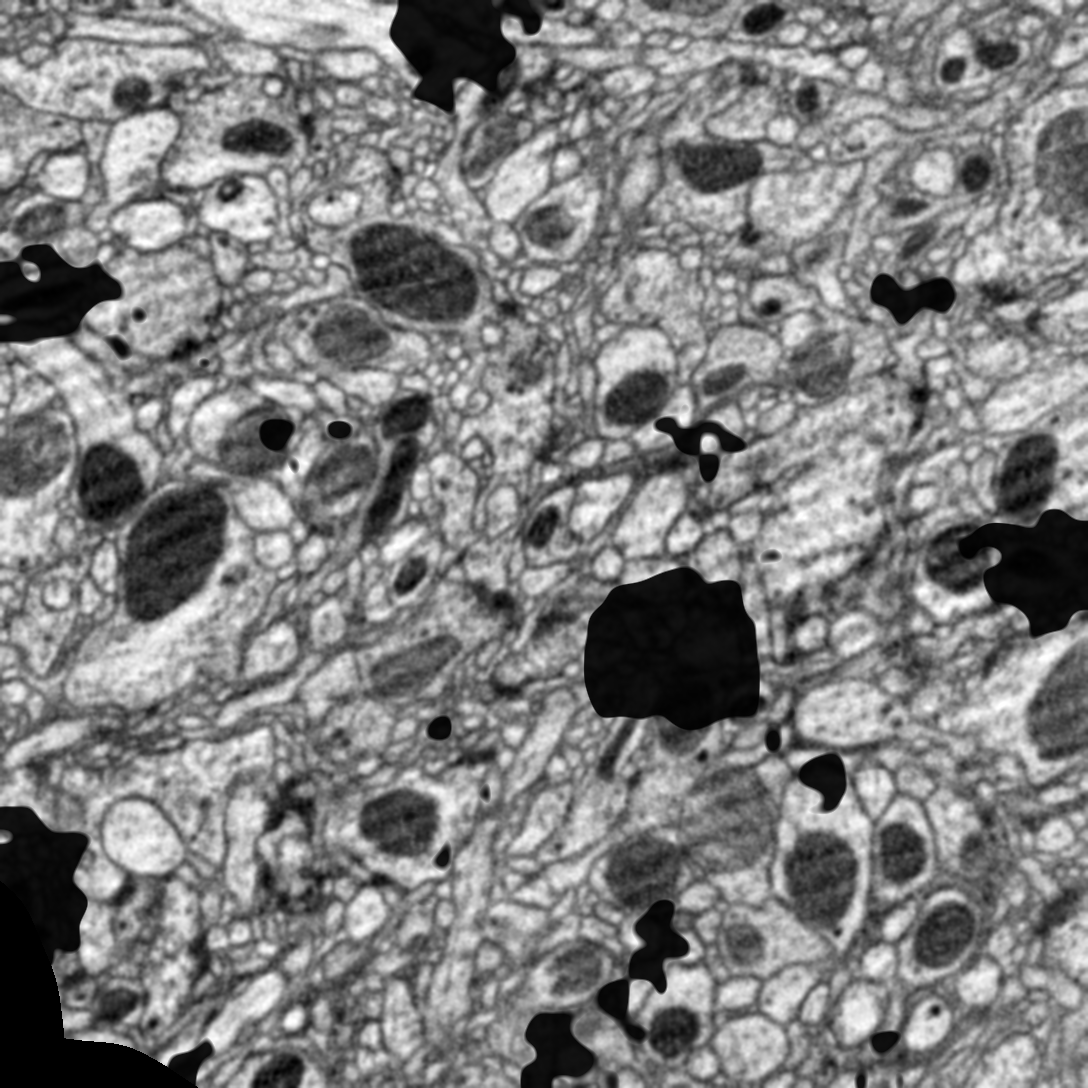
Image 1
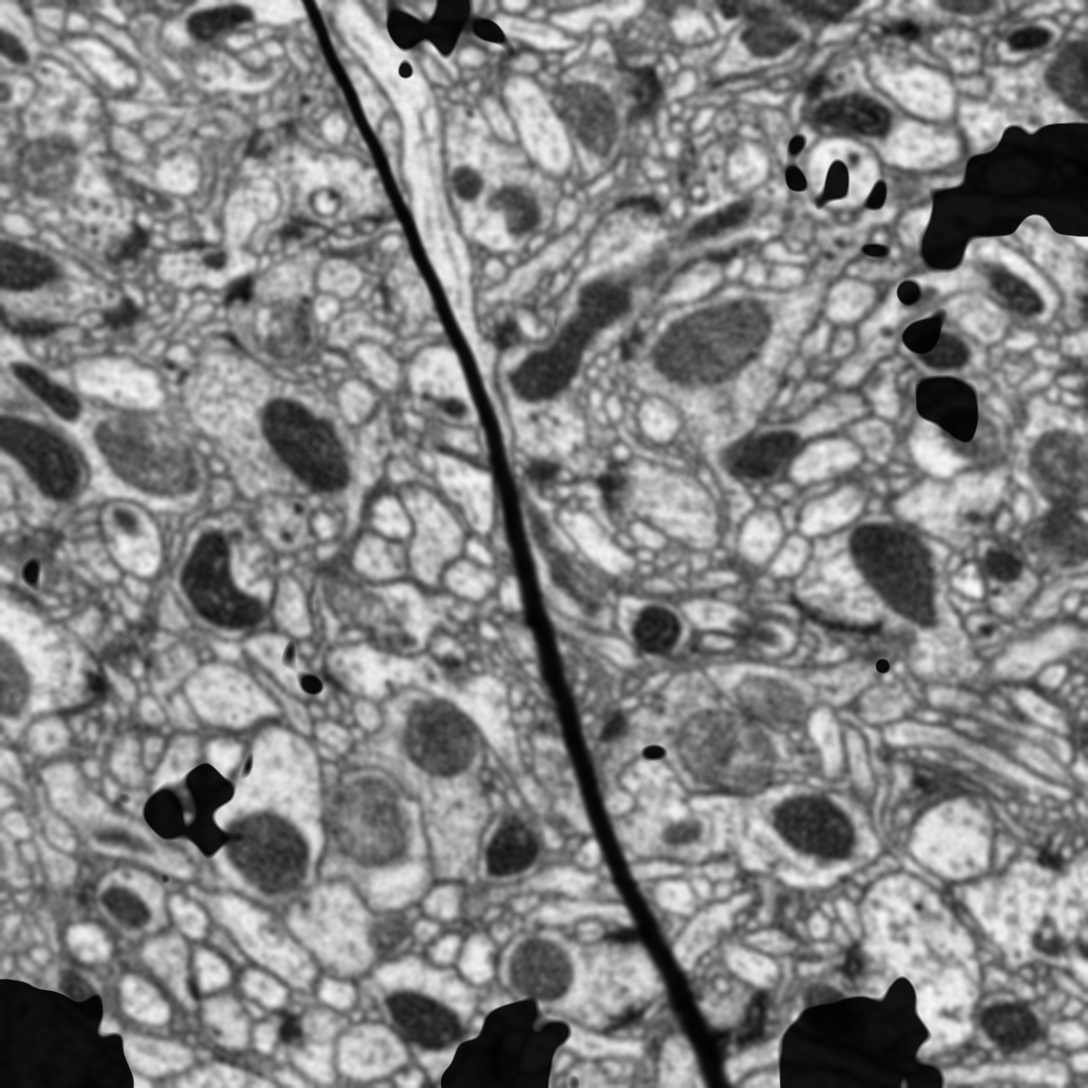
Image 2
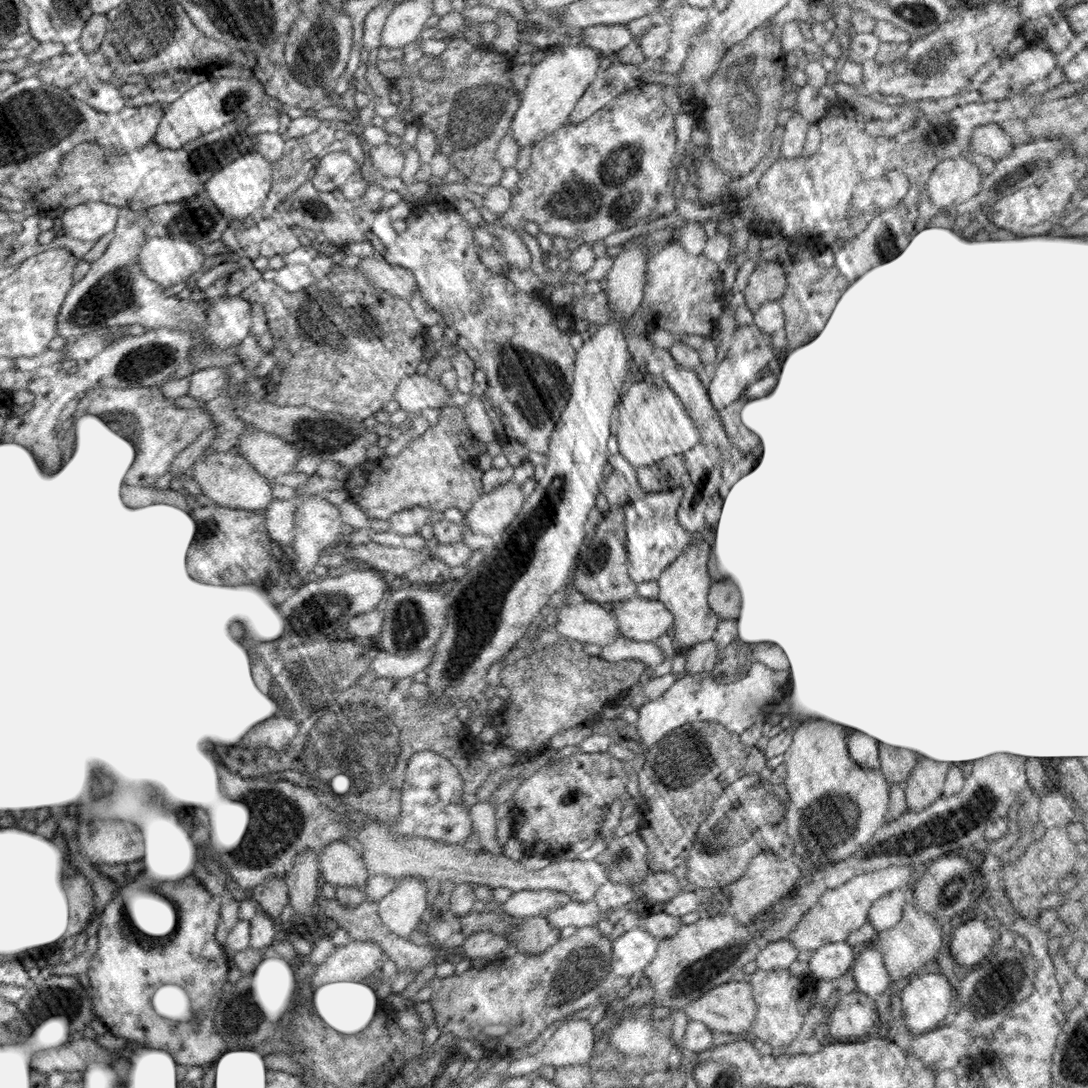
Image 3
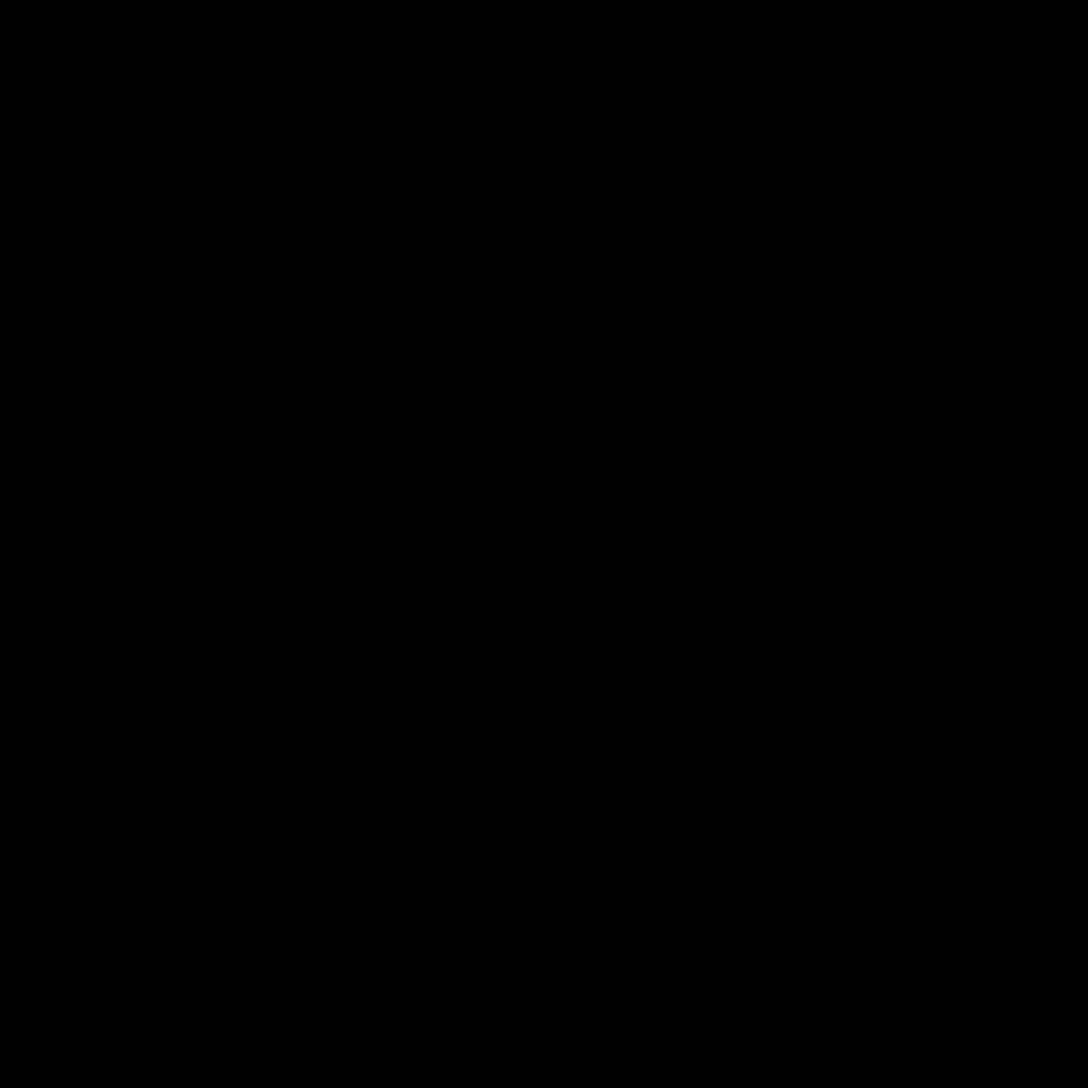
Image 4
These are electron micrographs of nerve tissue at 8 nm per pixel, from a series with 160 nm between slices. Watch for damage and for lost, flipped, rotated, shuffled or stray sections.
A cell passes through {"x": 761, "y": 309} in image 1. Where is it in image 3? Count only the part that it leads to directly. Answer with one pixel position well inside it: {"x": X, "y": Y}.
{"x": 766, "y": 283}

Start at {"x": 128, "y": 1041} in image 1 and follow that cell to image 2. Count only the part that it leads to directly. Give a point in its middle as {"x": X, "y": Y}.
{"x": 1070, "y": 1034}

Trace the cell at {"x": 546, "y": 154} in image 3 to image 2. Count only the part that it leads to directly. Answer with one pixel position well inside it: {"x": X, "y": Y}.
{"x": 500, "y": 203}

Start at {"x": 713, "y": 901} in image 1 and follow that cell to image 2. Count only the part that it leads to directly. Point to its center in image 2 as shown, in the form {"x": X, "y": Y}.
{"x": 447, "y": 901}

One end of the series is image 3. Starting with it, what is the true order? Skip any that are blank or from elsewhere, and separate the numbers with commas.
3, 2, 1

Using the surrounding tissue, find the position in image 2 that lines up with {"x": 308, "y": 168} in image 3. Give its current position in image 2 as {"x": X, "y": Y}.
{"x": 767, "y": 147}

